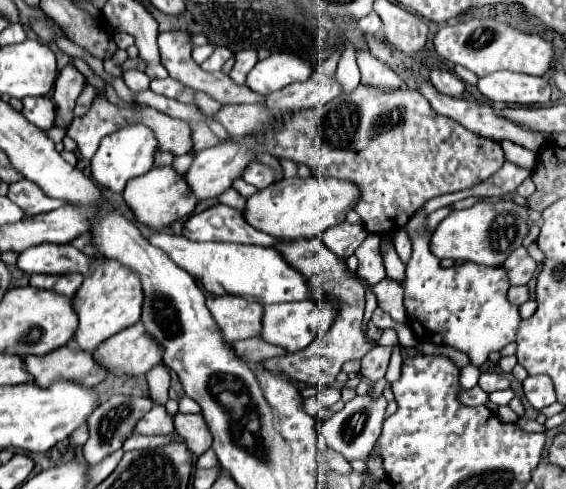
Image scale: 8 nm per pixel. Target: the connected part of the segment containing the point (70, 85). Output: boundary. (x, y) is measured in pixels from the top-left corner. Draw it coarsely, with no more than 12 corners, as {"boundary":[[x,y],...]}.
{"boundary":[[67,65],[55,81],[55,127],[71,125],[83,75]]}

